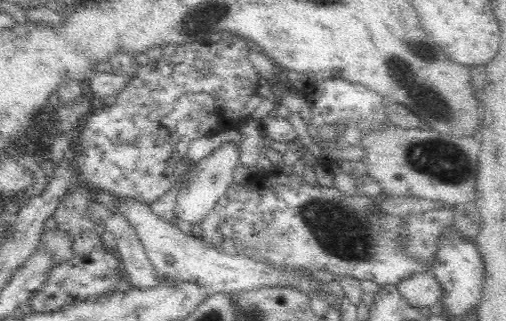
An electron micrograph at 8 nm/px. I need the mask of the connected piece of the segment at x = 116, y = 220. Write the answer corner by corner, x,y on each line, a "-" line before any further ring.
114,211
113,216
103,227
117,237
114,252
121,259
124,278
132,289
147,289
162,285
162,280
155,275
154,267
142,242
137,239
135,229
126,221
125,216
120,216

